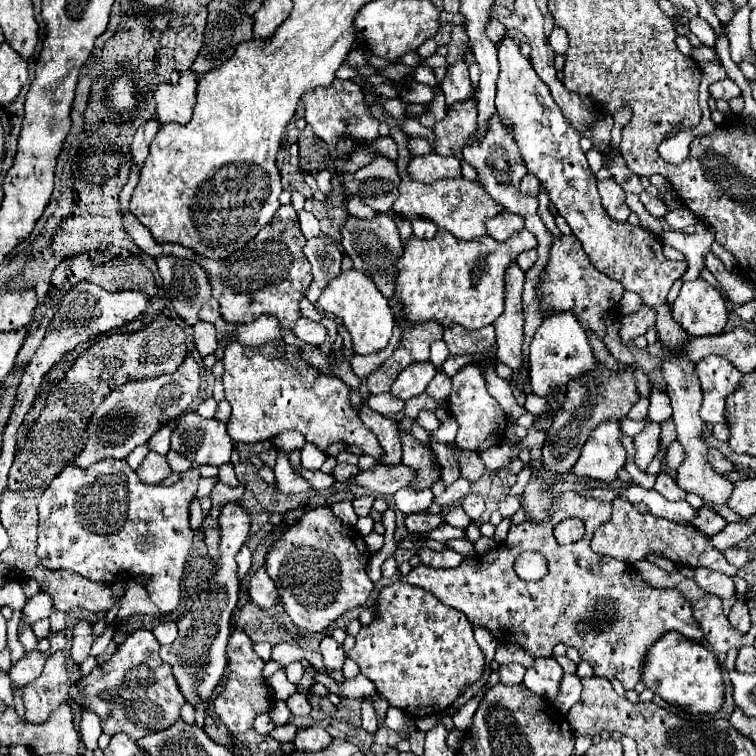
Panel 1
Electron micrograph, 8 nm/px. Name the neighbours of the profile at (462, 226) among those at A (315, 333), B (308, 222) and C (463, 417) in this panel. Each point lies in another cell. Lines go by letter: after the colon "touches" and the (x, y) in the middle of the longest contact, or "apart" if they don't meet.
A: apart
B: apart
C: apart

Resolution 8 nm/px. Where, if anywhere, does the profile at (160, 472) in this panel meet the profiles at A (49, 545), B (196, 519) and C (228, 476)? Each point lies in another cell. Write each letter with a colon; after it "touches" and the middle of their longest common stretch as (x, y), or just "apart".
A: touches (144, 482)
B: apart
C: apart

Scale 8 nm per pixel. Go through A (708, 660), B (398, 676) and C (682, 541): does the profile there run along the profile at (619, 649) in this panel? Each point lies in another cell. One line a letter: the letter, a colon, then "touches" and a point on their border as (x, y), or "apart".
A: touches (659, 638)
B: touches (438, 599)
C: touches (604, 554)

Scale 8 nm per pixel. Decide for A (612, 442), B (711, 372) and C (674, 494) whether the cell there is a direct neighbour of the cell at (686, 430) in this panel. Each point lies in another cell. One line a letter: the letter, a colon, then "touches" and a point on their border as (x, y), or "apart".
A: apart
B: touches (701, 394)
C: touches (679, 486)

